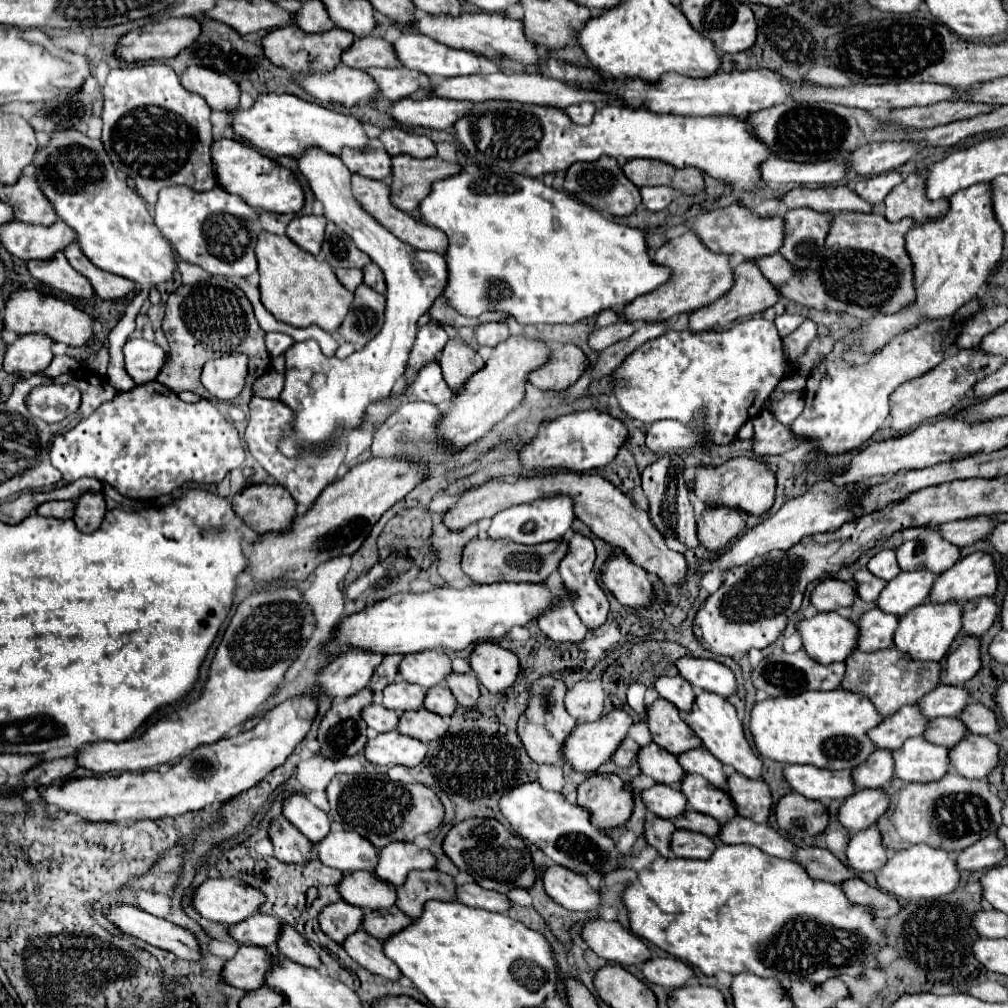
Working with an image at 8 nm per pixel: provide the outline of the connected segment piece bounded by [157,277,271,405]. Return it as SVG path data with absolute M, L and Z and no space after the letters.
M215 279L195 283L195 285L181 285L175 293L169 295L165 303L165 317L163 317L163 333L169 341L169 353L165 357L163 369L159 371L157 381L167 385L171 391L181 393L190 391L199 397L212 400L212 395L201 385L200 375L205 361L217 359L229 353L245 351L249 355L249 375L247 387L231 405L249 405L253 393L251 387L255 379L271 369L271 355L265 347L265 331L259 327L253 307L247 301L245 293L227 279Z

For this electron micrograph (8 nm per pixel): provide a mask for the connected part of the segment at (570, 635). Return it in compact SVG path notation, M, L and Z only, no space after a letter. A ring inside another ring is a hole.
M561 603L559 609L551 609L539 617L539 629L555 643L581 643L587 635L587 627L575 613L571 603Z

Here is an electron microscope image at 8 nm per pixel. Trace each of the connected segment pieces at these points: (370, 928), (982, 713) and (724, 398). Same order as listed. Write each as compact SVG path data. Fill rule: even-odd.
M389 907L389 909L379 909L379 911L367 911L363 929L375 939L387 941L387 937L411 925L411 921L413 919L407 917L399 907Z
M981 703L967 705L965 711L961 713L961 719L967 725L967 729L975 735L995 735L995 733L999 733L997 715Z
M749 319L727 331L667 331L657 339L643 343L635 349L623 365L613 373L613 395L619 401L621 411L639 419L645 425L651 425L659 419L677 419L691 421L693 413L701 407L707 411L709 437L717 445L727 445L737 437L737 431L749 417L755 417L763 411L765 399L771 395L775 385L791 373L791 363L781 353L781 337L773 321L767 319Z

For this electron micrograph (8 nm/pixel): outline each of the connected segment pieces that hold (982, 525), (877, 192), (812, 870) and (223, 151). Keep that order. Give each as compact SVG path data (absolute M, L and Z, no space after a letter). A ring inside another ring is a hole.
M979 515L979 517L951 521L951 523L941 525L941 535L959 547L965 547L965 545L987 539L993 533L995 525L997 525L997 521L993 517Z
M887 171L883 175L875 175L875 177L865 177L861 179L857 185L855 185L855 193L865 199L873 209L877 205L881 205L881 201L885 199L885 195L895 187L899 185L903 179L899 173L895 171Z
M819 847L797 849L797 861L809 871L809 875L813 879L823 879L829 883L843 883L843 881L855 877L855 873L849 867L845 867L827 849L819 849Z
M219 139L211 145L211 159L213 169L217 175L217 183L227 191L243 197L247 205L253 209L263 209L269 213L299 213L303 207L303 191L295 179L295 175L271 161L269 157L261 155L257 149L243 145L235 139Z

